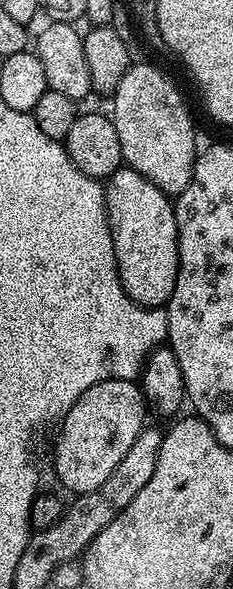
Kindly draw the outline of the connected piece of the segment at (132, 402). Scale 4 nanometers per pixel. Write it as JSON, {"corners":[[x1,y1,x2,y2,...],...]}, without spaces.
{"corners":[[108,379,91,385,60,420,61,432,53,447,53,471,58,481,77,495,99,489,115,473,115,465,123,461,123,453,135,445,135,437,139,437,146,422,145,409,147,400,142,388,132,379]]}

